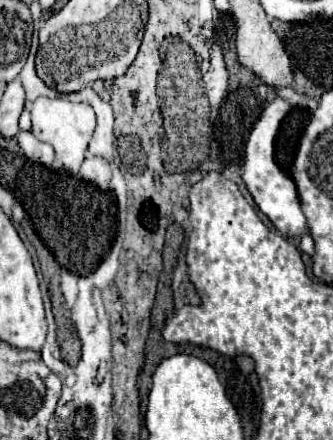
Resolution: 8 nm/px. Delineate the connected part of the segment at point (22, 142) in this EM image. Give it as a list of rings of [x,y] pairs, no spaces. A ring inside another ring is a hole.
[[[19,131],[17,141],[19,141],[19,147],[27,159],[43,163],[45,167],[55,167],[55,163],[57,163],[55,149],[49,143],[39,141],[37,137],[33,137],[33,133],[27,133],[27,131]]]

